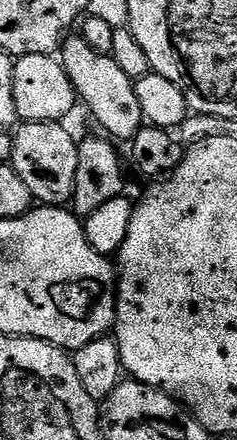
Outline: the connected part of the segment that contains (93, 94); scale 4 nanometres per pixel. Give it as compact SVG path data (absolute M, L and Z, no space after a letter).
M74 33L60 48L60 62L72 81L75 96L81 102L82 99L86 102L91 117L107 131L103 132L114 141L133 139L134 134L144 125L140 101L136 101L135 80L130 79L128 73L120 69L120 65L116 65L113 54L105 55L92 49L92 45L88 45L81 34Z

